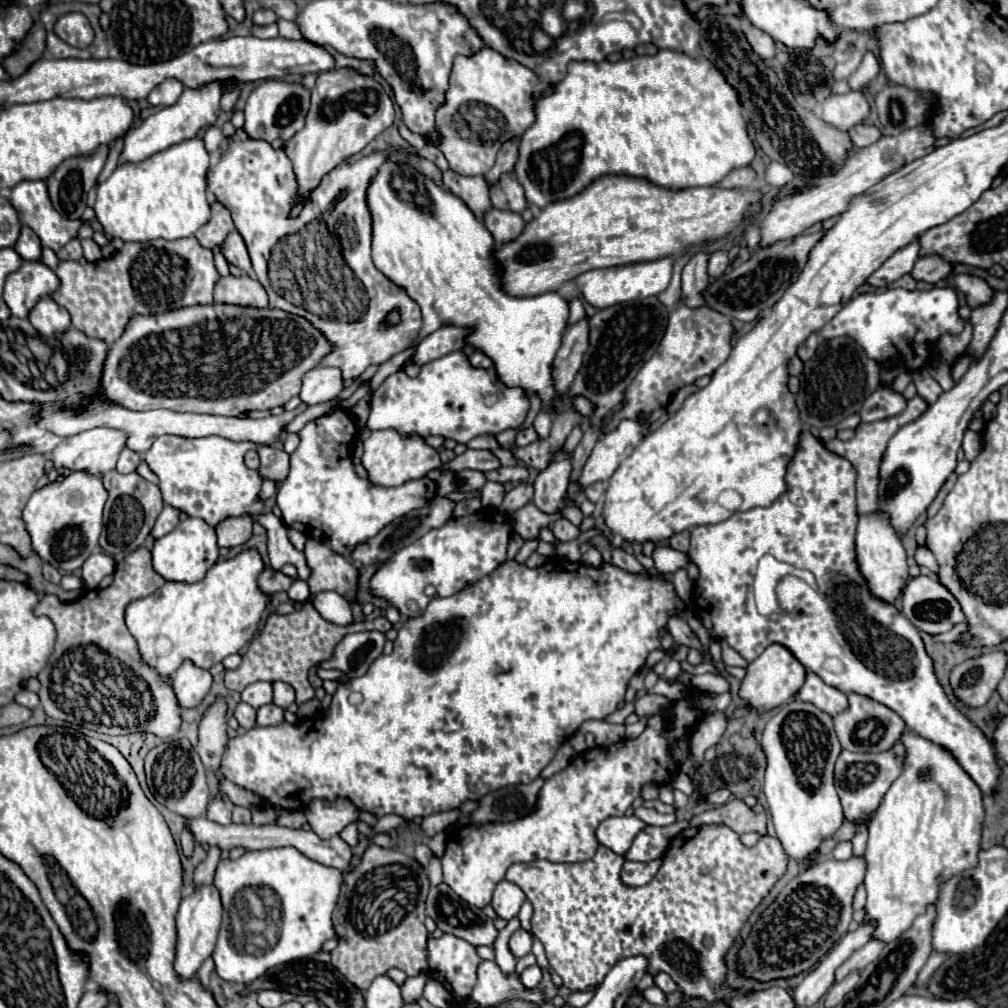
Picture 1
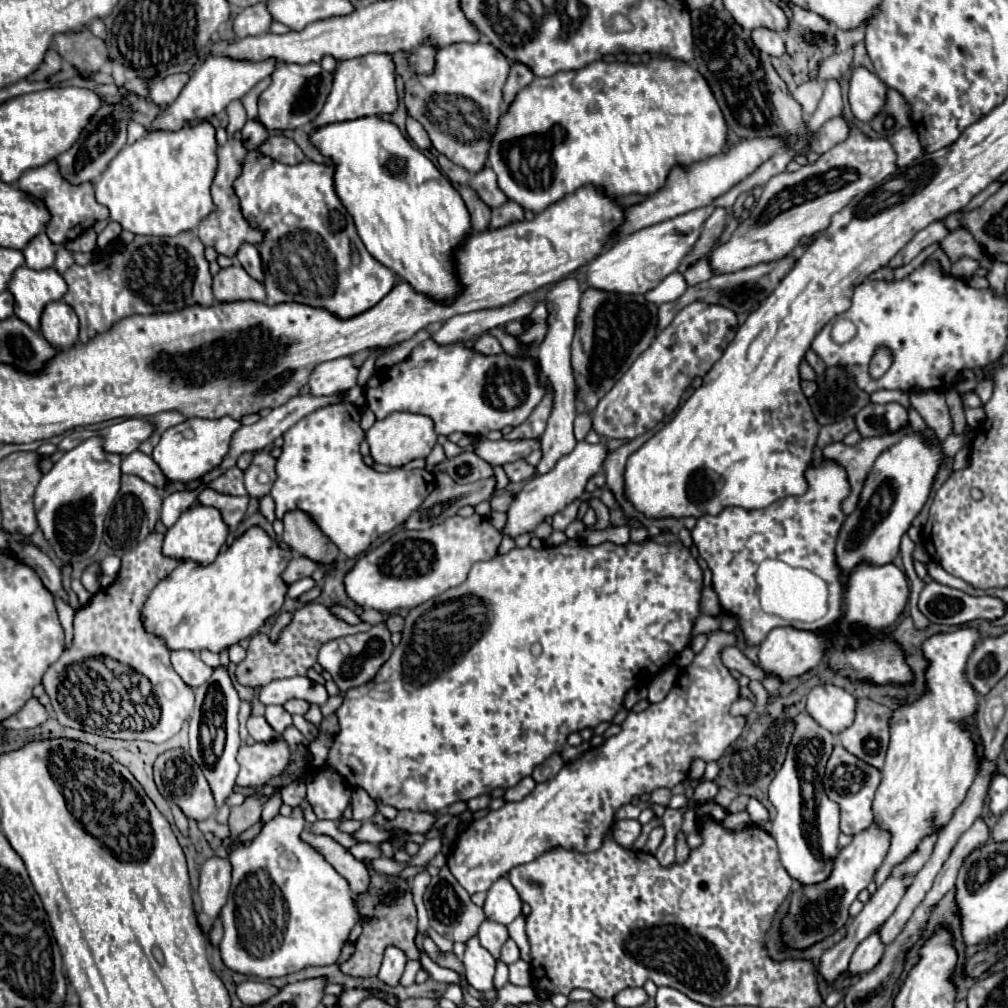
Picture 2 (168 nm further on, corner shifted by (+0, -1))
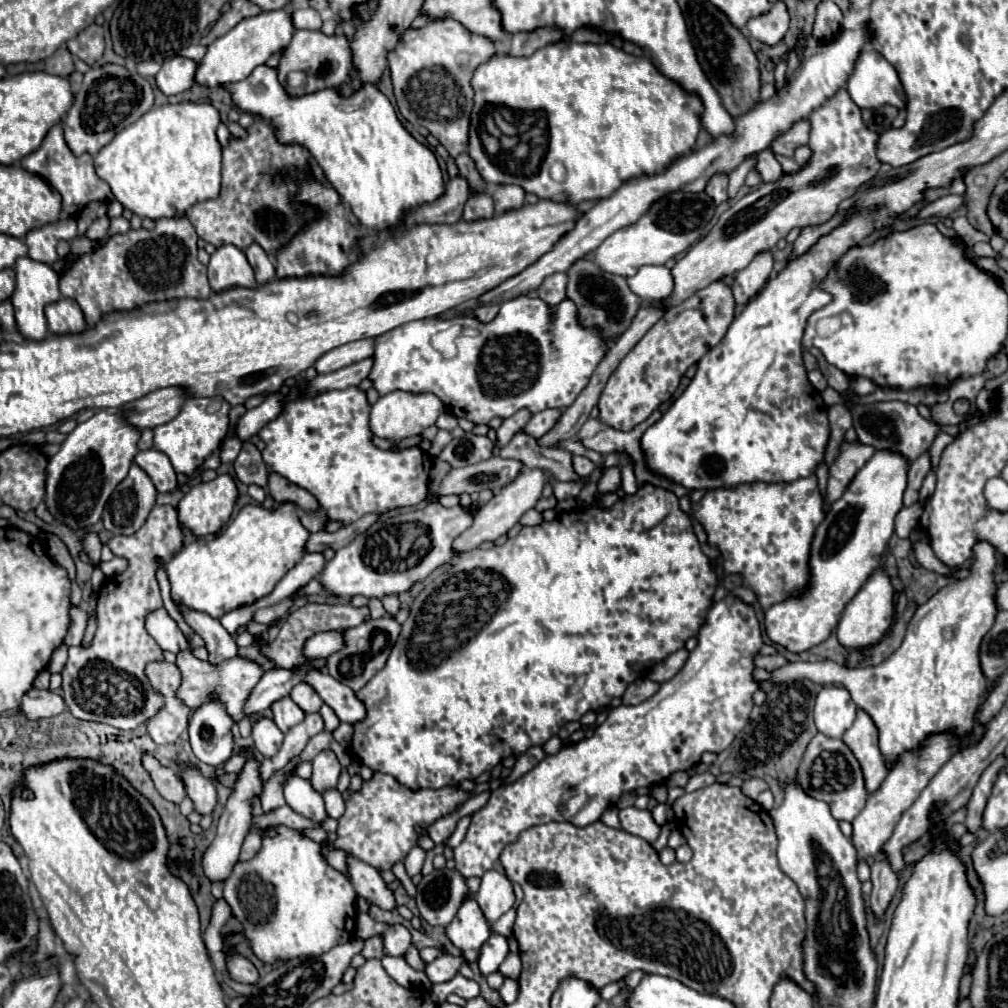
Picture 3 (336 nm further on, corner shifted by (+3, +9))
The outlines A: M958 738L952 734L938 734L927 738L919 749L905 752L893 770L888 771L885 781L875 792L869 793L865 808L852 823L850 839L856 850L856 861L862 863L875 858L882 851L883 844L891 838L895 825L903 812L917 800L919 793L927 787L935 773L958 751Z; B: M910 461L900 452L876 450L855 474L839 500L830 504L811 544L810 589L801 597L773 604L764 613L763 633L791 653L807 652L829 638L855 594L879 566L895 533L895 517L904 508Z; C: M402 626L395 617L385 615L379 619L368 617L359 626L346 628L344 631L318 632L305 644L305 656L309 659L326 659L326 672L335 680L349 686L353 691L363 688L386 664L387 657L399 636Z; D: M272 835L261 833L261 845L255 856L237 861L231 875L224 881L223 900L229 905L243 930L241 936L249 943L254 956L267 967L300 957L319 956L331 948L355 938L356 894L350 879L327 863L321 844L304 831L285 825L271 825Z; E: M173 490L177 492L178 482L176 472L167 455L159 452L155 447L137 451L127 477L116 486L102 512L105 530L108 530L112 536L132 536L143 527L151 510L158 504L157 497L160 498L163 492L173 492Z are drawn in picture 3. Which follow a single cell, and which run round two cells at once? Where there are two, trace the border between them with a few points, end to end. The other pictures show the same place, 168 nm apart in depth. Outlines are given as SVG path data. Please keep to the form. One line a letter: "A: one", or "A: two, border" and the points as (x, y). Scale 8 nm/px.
A: one
B: one
C: two, border (342, 631), (343, 647), (331, 653), (326, 659)
D: one
E: two, border (134, 463), (143, 470), (160, 494)

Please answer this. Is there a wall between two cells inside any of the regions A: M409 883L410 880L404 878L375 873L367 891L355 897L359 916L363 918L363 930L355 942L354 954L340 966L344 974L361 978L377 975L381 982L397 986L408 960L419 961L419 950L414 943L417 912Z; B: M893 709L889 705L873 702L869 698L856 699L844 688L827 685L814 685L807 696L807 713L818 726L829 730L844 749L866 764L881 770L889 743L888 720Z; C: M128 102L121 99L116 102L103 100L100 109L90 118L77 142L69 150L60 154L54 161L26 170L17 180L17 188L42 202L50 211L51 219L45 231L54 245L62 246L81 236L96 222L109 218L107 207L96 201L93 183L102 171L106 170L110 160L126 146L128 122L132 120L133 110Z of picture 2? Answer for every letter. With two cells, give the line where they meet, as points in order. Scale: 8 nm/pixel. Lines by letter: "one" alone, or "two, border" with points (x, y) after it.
A: two, border (409, 959), (396, 945), (389, 945), (383, 951), (377, 975)
B: two, border (857, 699), (852, 723), (835, 737)
C: two, border (55, 158), (61, 175), (72, 184), (80, 184), (84, 181), (93, 182)

